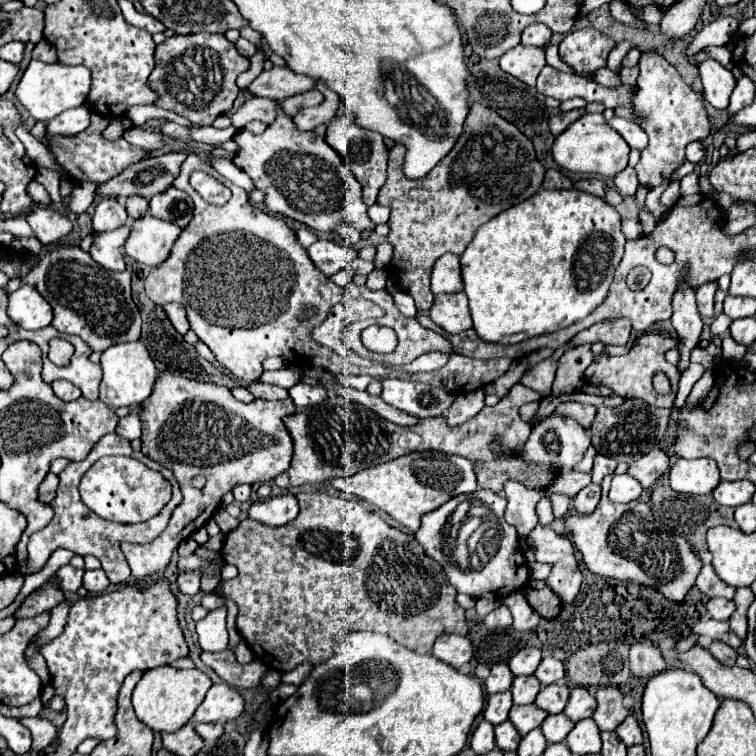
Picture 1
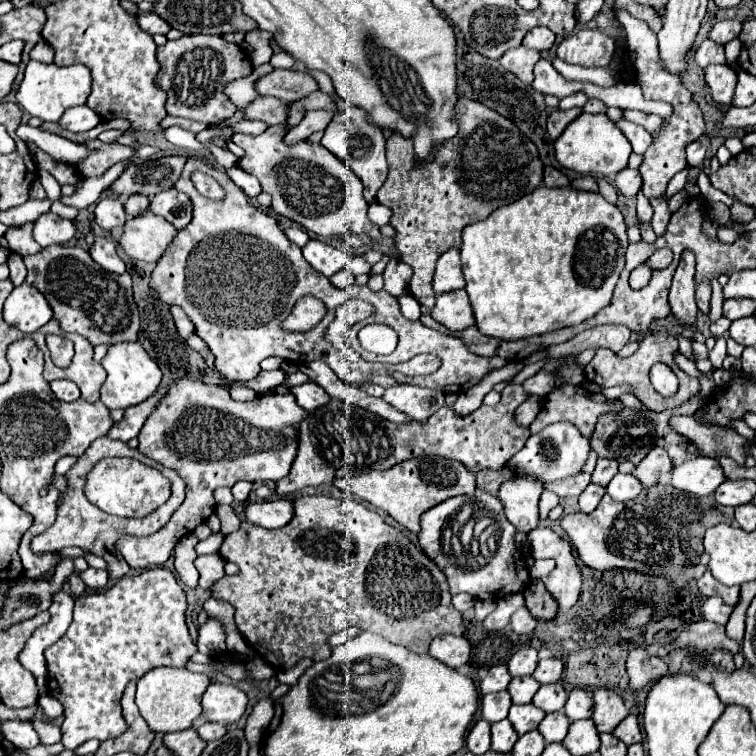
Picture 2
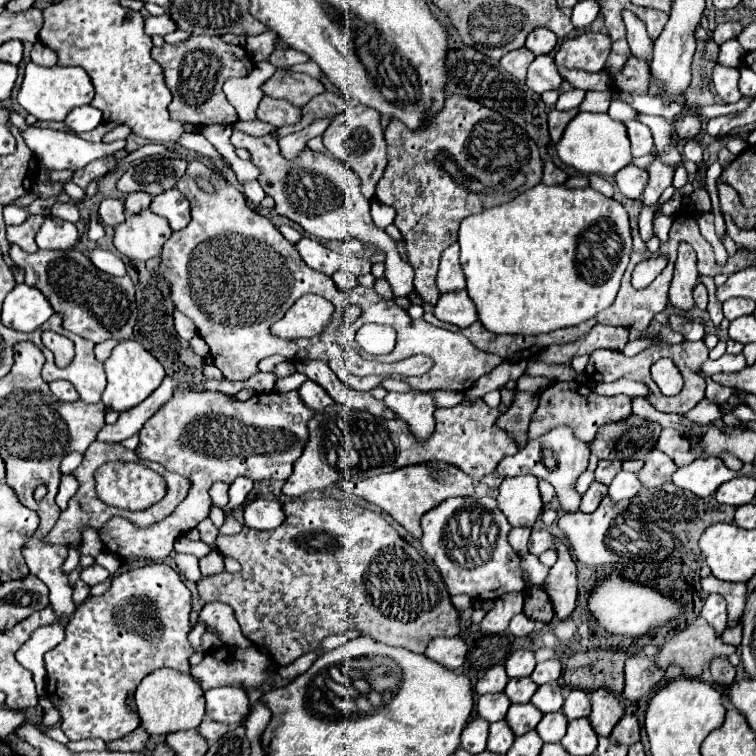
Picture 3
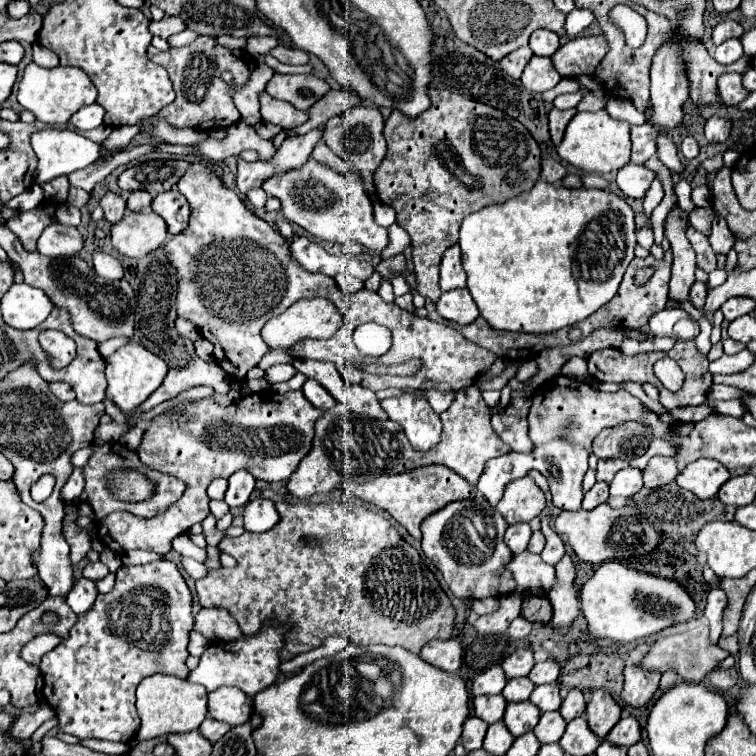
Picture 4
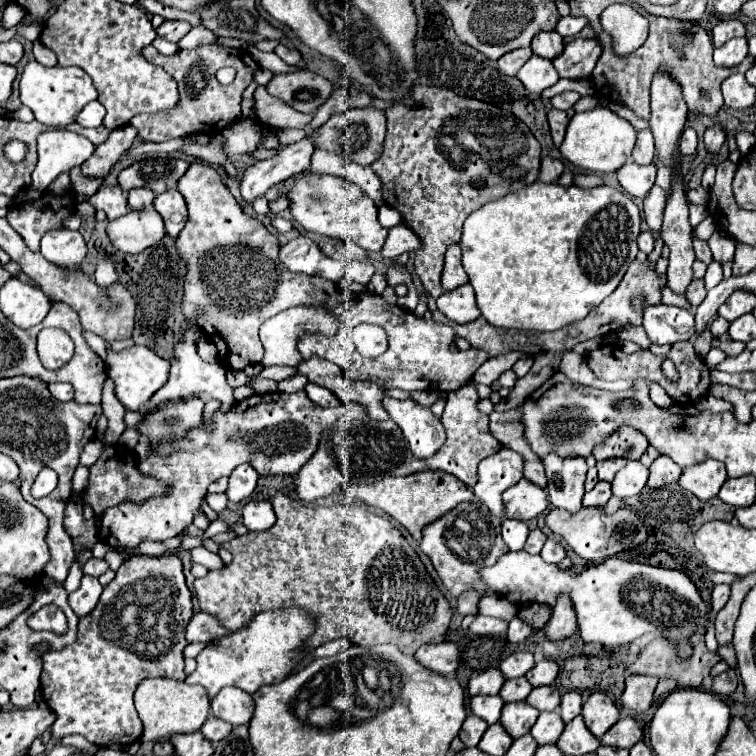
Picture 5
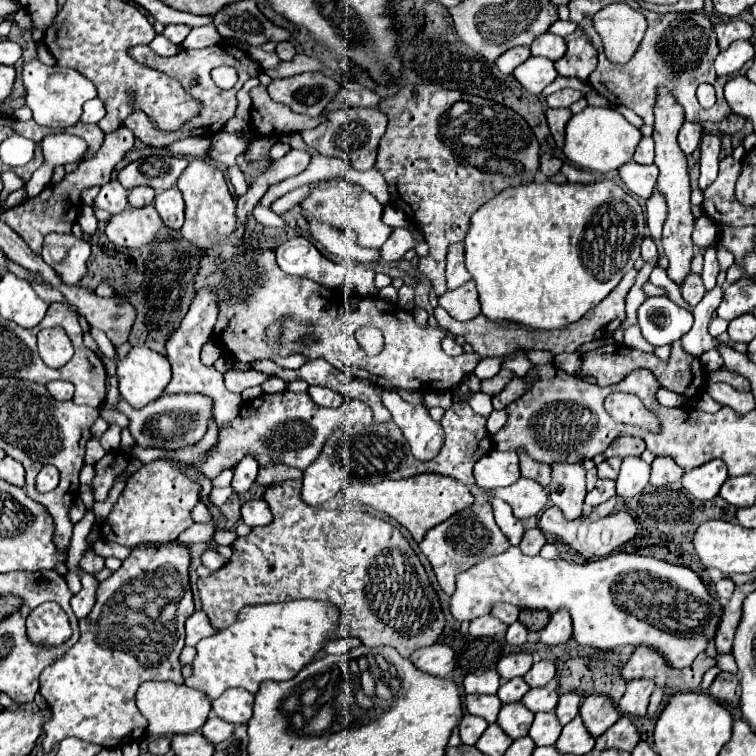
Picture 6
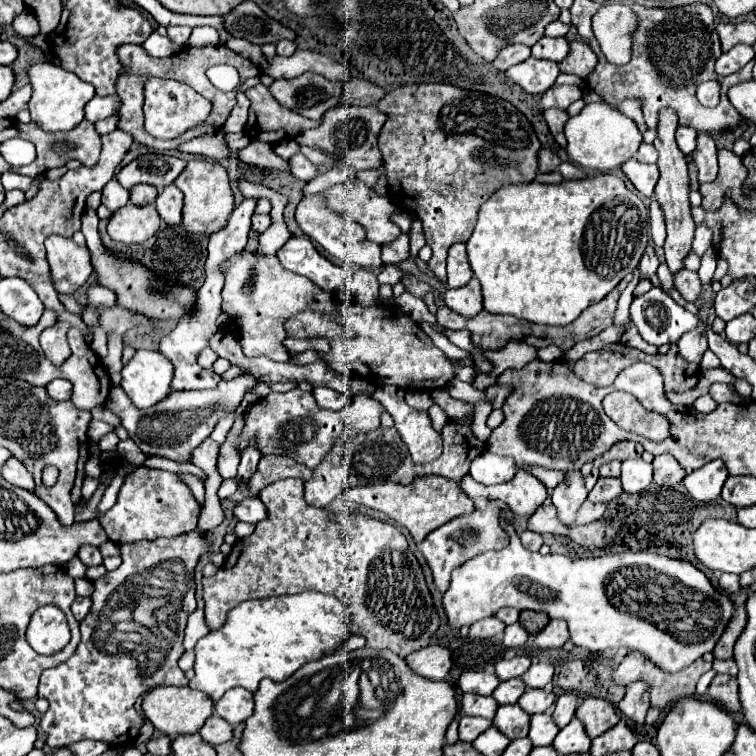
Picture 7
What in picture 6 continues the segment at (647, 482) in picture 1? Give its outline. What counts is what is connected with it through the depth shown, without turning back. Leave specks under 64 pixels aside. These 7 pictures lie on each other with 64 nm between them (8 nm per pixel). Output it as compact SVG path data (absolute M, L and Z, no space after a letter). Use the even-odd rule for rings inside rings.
M658 456L652 462L650 484L652 486L672 484L672 482L678 482L682 478L682 474L684 474L684 470L674 460L670 460L670 456Z

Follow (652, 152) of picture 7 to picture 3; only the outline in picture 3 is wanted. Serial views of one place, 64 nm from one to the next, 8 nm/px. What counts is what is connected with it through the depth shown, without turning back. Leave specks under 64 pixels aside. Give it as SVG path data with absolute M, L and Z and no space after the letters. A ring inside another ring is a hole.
M630 120L626 122L628 128L628 138L632 142L632 158L640 158L646 154L652 154L654 150L654 140L652 140L652 132L646 124Z

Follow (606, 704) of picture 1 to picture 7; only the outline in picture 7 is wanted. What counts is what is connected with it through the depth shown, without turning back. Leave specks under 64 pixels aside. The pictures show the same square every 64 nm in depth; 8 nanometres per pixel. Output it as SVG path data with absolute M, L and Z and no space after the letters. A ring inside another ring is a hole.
M588 696L578 706L576 718L584 724L586 734L590 738L596 738L596 736L604 734L606 730L610 730L620 720L620 714L616 712L616 708L610 702Z

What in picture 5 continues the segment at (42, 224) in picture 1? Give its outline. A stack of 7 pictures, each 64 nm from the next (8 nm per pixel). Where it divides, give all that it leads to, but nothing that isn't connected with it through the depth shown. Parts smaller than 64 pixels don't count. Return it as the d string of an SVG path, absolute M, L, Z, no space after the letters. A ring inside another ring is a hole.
M52 230L46 232L42 238L42 246L40 246L40 254L66 270L78 270L82 260L88 254L88 246L82 238L80 232L72 232L72 230Z

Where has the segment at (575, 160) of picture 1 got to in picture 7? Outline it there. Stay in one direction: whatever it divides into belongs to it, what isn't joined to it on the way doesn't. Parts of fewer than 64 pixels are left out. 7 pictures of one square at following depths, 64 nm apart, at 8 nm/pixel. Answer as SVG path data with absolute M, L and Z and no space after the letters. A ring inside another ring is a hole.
M606 102L586 104L578 116L572 116L566 122L566 138L568 156L582 168L596 172L608 172L624 164L638 152L638 146L642 144L642 134L638 132L636 122Z

